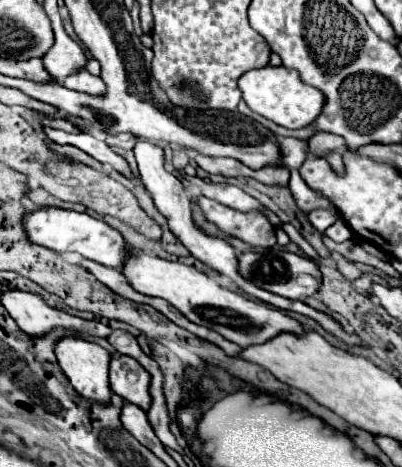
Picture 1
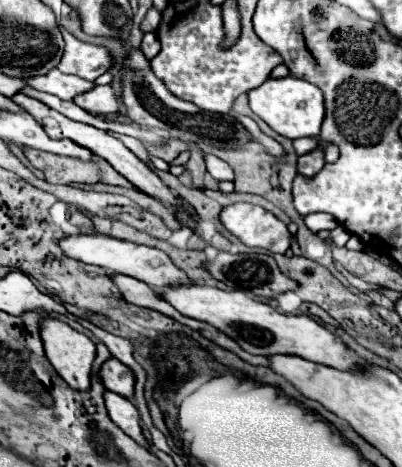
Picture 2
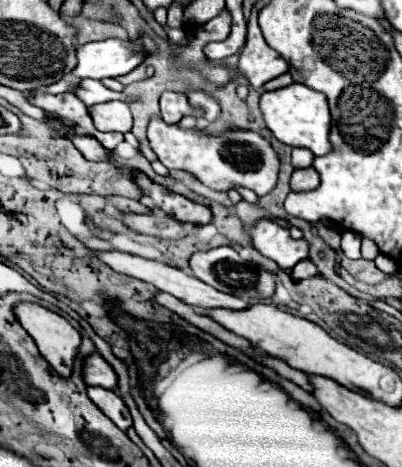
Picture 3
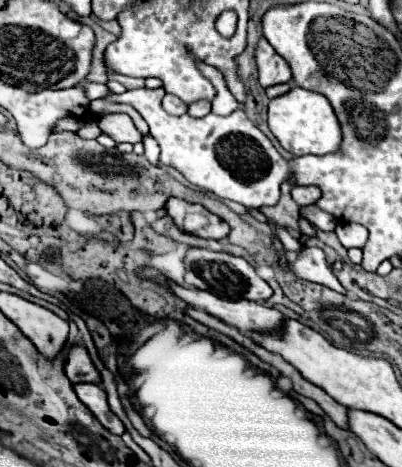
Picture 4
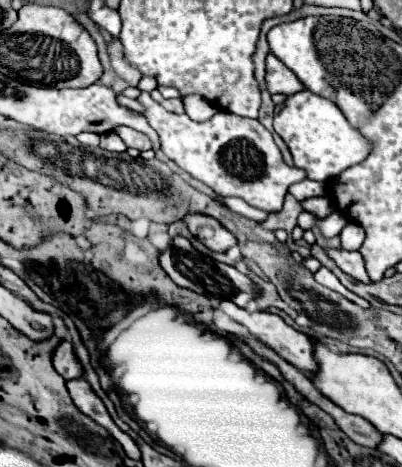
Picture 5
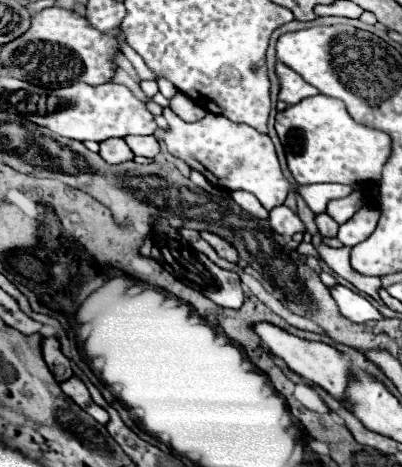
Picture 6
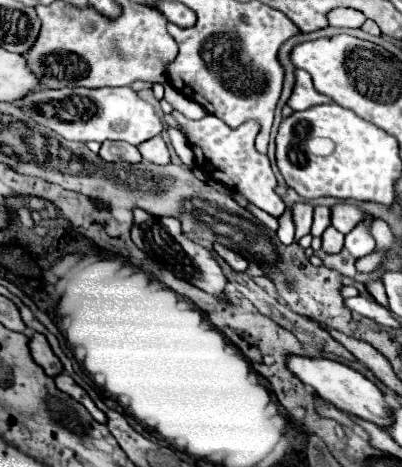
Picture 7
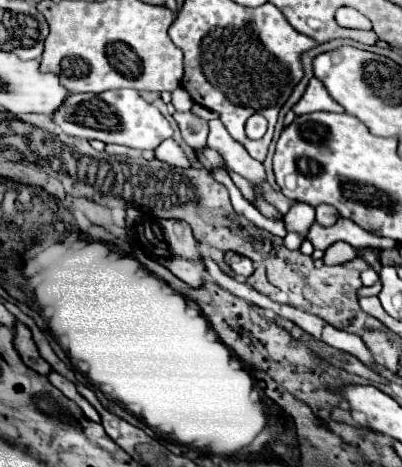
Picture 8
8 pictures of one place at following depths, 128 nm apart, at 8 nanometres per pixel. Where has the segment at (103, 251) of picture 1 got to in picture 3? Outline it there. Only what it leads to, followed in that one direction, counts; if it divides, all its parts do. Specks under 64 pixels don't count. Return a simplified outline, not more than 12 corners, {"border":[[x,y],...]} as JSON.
{"border":[[94,252],[114,272],[200,308],[246,308],[184,270],[128,252]]}

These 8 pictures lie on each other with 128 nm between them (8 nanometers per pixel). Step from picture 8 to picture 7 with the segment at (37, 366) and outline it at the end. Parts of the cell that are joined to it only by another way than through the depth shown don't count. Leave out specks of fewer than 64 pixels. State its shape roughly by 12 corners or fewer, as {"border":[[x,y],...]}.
{"border":[[30,334],[30,352],[48,376],[64,370],[44,334]]}

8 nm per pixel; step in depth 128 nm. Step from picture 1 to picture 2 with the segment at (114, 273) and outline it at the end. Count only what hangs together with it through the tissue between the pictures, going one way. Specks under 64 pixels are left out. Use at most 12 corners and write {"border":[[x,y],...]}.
{"border":[[122,274],[112,284],[130,304],[158,310],[200,332],[202,322],[180,316],[148,284]]}

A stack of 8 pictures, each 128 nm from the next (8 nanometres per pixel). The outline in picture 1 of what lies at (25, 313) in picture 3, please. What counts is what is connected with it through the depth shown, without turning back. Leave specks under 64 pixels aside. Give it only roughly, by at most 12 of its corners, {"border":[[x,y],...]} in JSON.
{"border":[[62,338],[56,358],[80,396],[110,404],[110,354]]}

